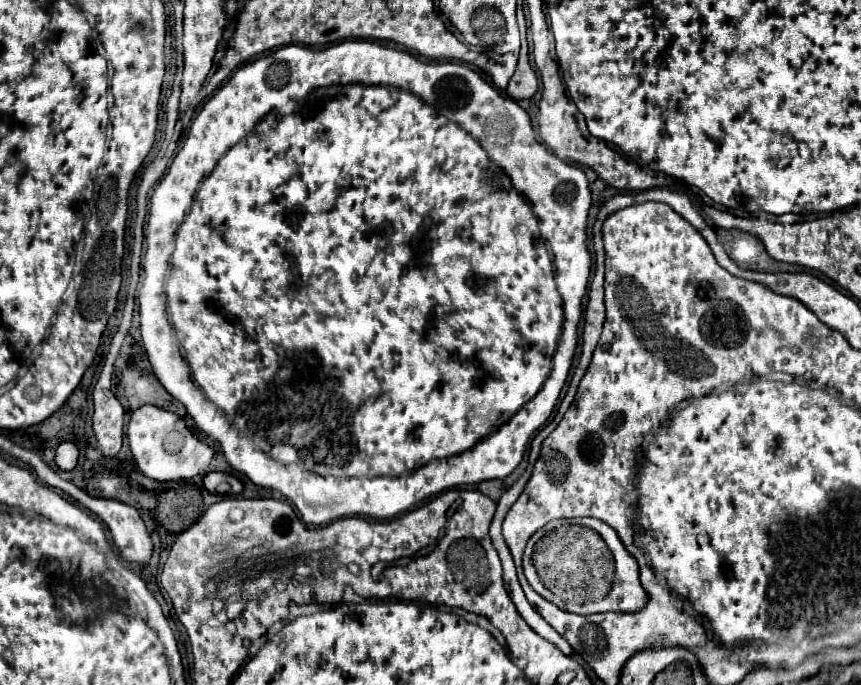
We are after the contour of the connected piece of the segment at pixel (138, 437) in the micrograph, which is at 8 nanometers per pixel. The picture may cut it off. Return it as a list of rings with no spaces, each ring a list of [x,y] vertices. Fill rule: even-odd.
[[[144,405],[132,413],[128,423],[128,441],[140,471],[156,481],[192,479],[206,471],[214,455],[214,451],[206,443],[198,441],[192,435],[192,431],[176,413],[154,405]]]

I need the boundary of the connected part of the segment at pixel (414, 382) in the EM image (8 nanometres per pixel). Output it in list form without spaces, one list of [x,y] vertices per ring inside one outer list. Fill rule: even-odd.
[[[342,41],[326,49],[288,45],[288,47],[282,47],[274,53],[268,53],[264,57],[258,57],[242,65],[230,77],[230,81],[222,85],[204,103],[202,111],[198,113],[198,117],[194,119],[190,127],[184,147],[178,151],[168,173],[162,177],[162,181],[156,185],[152,193],[150,213],[148,213],[150,215],[150,239],[148,239],[148,223],[146,223],[146,255],[142,263],[144,281],[138,289],[140,333],[143,346],[148,351],[148,359],[150,359],[150,365],[158,381],[164,385],[164,389],[174,399],[184,403],[196,427],[200,427],[206,435],[210,435],[212,439],[220,443],[228,465],[234,471],[244,473],[254,485],[280,491],[294,507],[298,507],[298,513],[304,523],[328,525],[328,521],[342,519],[342,517],[356,517],[356,515],[374,517],[374,519],[392,519],[408,511],[412,505],[424,501],[430,495],[438,495],[442,491],[448,491],[460,485],[472,485],[472,483],[508,477],[520,465],[532,435],[552,415],[552,409],[568,377],[568,371],[570,371],[570,365],[576,353],[576,345],[578,345],[578,335],[580,335],[582,299],[586,295],[586,285],[588,285],[590,267],[592,267],[592,255],[586,243],[590,205],[592,205],[590,183],[584,171],[576,165],[564,163],[562,159],[552,155],[544,145],[540,145],[536,141],[530,115],[514,99],[506,97],[504,93],[488,85],[486,79],[478,71],[466,65],[460,65],[460,63],[452,63],[452,61],[428,61],[426,63],[426,61],[412,57],[410,53],[402,49],[382,47],[372,41]],[[544,241],[552,247],[552,253],[554,253],[556,281],[554,281],[552,257]]]

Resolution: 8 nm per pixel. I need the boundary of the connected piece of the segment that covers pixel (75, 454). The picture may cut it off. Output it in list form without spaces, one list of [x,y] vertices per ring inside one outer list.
[[[64,441],[60,443],[60,447],[56,449],[56,465],[62,469],[62,471],[70,471],[76,467],[78,463],[78,457],[80,457],[80,451],[76,447],[76,443],[72,441]]]

